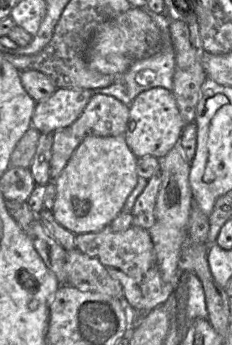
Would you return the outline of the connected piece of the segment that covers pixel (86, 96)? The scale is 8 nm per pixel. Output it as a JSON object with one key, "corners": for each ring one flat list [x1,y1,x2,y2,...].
{"corners":[[57,89,48,99,36,103,32,126,41,133,54,133,70,126,84,111,92,95,89,89]]}

